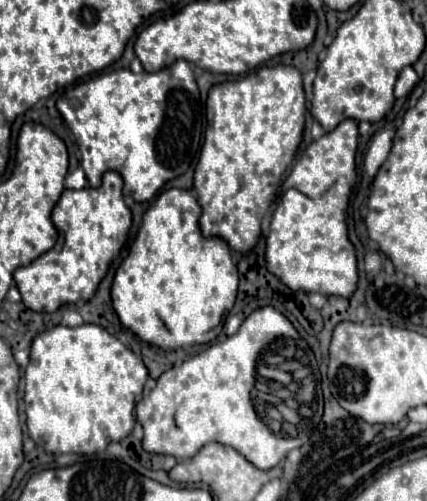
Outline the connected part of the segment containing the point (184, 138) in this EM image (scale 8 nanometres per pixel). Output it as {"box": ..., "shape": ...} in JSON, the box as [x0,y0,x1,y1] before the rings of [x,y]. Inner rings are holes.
{"box":[56,59,204,201],"shape":[[[178,59],[170,67],[164,67],[156,73],[132,73],[130,69],[114,69],[96,75],[66,89],[56,99],[56,107],[82,153],[82,169],[90,187],[98,187],[106,171],[118,171],[124,179],[124,193],[134,197],[134,201],[150,201],[166,181],[180,177],[192,165],[202,147],[204,109],[192,67],[184,59]]]}

